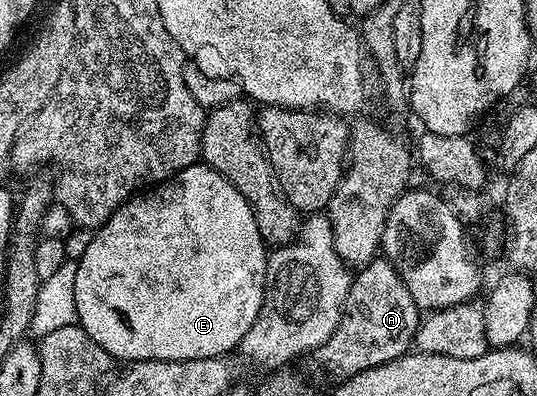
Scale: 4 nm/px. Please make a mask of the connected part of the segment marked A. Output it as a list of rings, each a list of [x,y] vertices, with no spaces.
[[[376,257],[354,272],[341,321],[333,337],[319,348],[317,358],[338,377],[385,365],[412,350],[420,318],[421,309],[413,301],[413,293],[405,289],[405,281],[395,266],[386,257]]]

